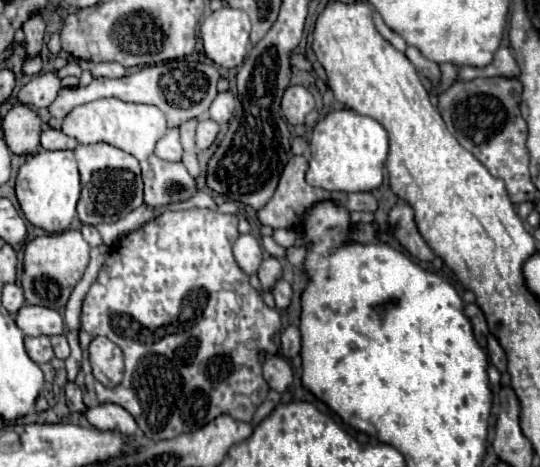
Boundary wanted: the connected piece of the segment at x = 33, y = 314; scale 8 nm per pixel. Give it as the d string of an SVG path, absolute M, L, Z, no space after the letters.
M24 305L16 315L16 325L24 335L60 335L64 333L64 319L58 311L38 305Z

